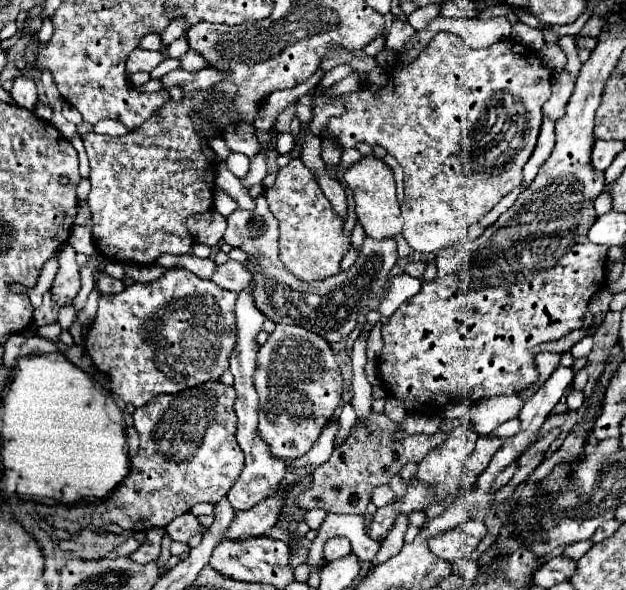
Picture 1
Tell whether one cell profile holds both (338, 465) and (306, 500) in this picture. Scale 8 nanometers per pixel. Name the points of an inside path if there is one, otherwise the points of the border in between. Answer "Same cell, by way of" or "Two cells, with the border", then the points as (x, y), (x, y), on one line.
Same cell, by way of (342, 476), (306, 498)

